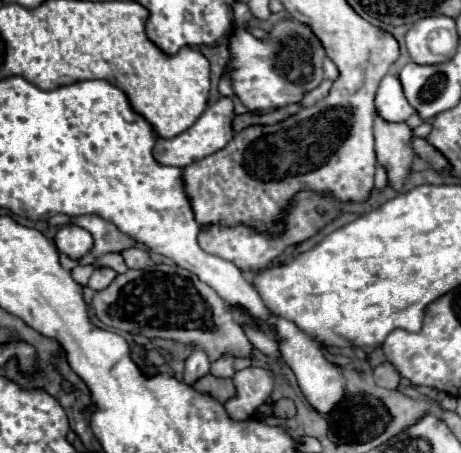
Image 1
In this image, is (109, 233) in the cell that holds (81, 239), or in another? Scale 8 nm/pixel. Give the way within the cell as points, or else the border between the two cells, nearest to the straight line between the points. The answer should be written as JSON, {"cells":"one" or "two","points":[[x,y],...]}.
{"cells":"two","points":[[71,223],[84,228],[93,237],[91,251],[85,254],[79,261]]}

